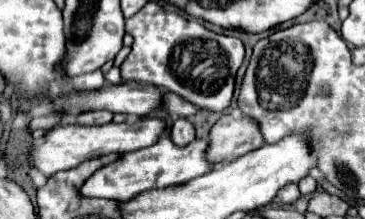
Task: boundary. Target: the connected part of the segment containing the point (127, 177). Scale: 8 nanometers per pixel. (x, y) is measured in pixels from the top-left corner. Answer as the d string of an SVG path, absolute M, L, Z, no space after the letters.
M162 135L156 145L146 147L146 149L138 149L132 153L124 153L120 161L98 169L80 187L80 193L84 197L106 197L106 199L128 201L142 191L186 183L194 177L210 173L214 169L214 165L206 159L206 151L208 151L208 139L194 139L190 145L180 149L170 141L168 135Z

